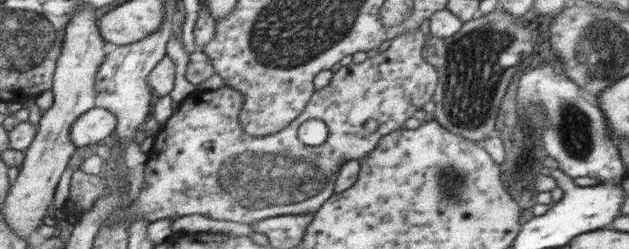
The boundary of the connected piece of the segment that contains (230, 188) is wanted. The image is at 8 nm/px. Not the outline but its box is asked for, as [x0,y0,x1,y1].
[108,29,439,228]

